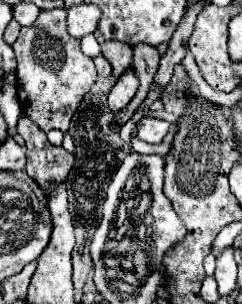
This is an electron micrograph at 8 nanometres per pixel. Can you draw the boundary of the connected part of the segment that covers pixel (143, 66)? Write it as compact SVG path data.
M139 44L133 48L135 50L135 56L133 56L133 68L135 68L135 74L141 82L135 98L131 100L131 104L127 106L127 114L119 114L119 124L125 124L129 118L131 118L131 110L139 108L141 102L147 98L147 92L151 88L151 82L153 82L153 76L159 68L159 50L155 46L147 46L147 44Z

